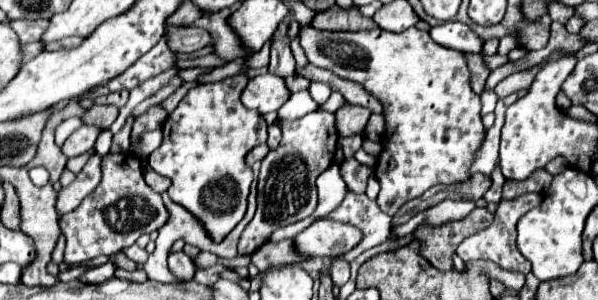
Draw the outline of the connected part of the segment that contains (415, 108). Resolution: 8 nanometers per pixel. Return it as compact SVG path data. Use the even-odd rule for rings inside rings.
M301 26L299 42L313 66L331 70L341 78L359 82L369 92L383 98L383 116L387 120L387 130L383 138L383 150L375 166L375 176L381 184L377 204L383 212L393 216L405 202L421 196L431 186L453 184L469 178L467 170L473 162L475 150L485 136L485 128L479 114L481 102L469 86L469 70L461 52L435 44L429 32L417 30L415 26L403 32L387 32L381 28L359 32L331 32L317 30L313 26Z

